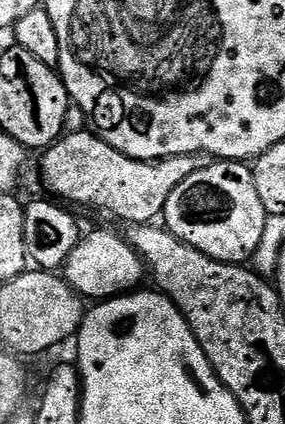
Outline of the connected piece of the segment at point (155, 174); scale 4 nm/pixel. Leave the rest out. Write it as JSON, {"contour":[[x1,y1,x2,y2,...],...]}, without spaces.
{"contour":[[87,130,76,134,64,133,59,141,42,151,41,158,43,163,40,164,39,170,43,173,44,188,51,193,48,195,64,203,76,202,79,206,92,206,95,210,104,210,105,213,120,218,123,224,154,223,162,215,169,196,173,196,173,188,177,188,181,180,193,176,193,172,209,168,213,161,209,154,182,154,172,158,160,158,158,162,142,162,117,152,117,148,105,144,105,140,98,134]]}

